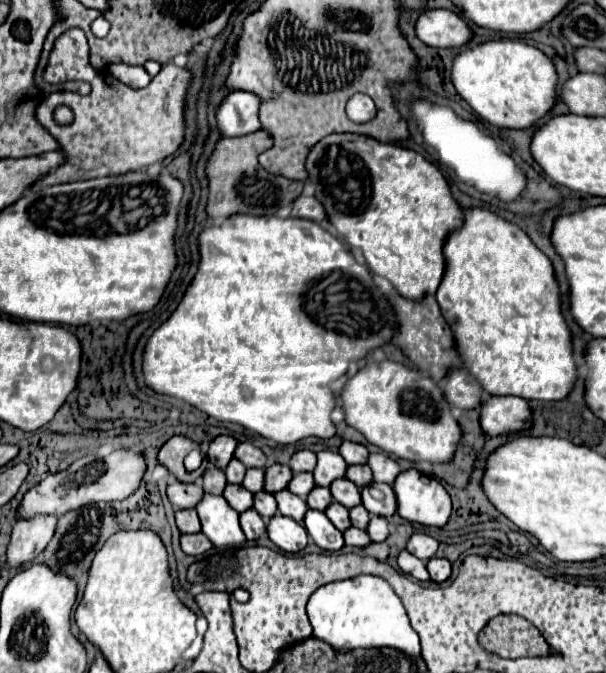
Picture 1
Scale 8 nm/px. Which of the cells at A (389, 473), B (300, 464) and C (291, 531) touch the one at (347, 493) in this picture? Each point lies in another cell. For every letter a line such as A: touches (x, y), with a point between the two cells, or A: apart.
A: apart
B: apart
C: apart

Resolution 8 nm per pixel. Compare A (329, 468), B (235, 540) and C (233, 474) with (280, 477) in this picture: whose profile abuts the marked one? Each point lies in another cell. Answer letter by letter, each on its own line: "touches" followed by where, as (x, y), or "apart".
A: apart
B: apart
C: apart

